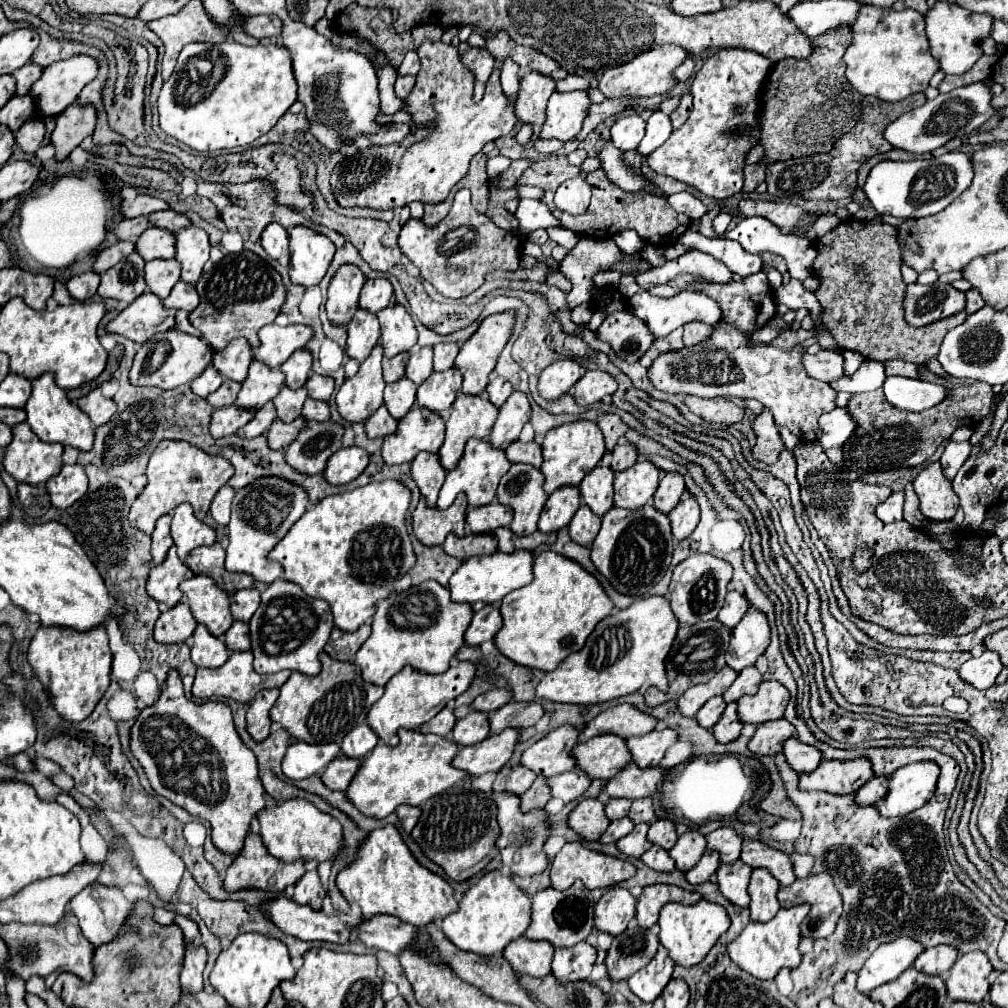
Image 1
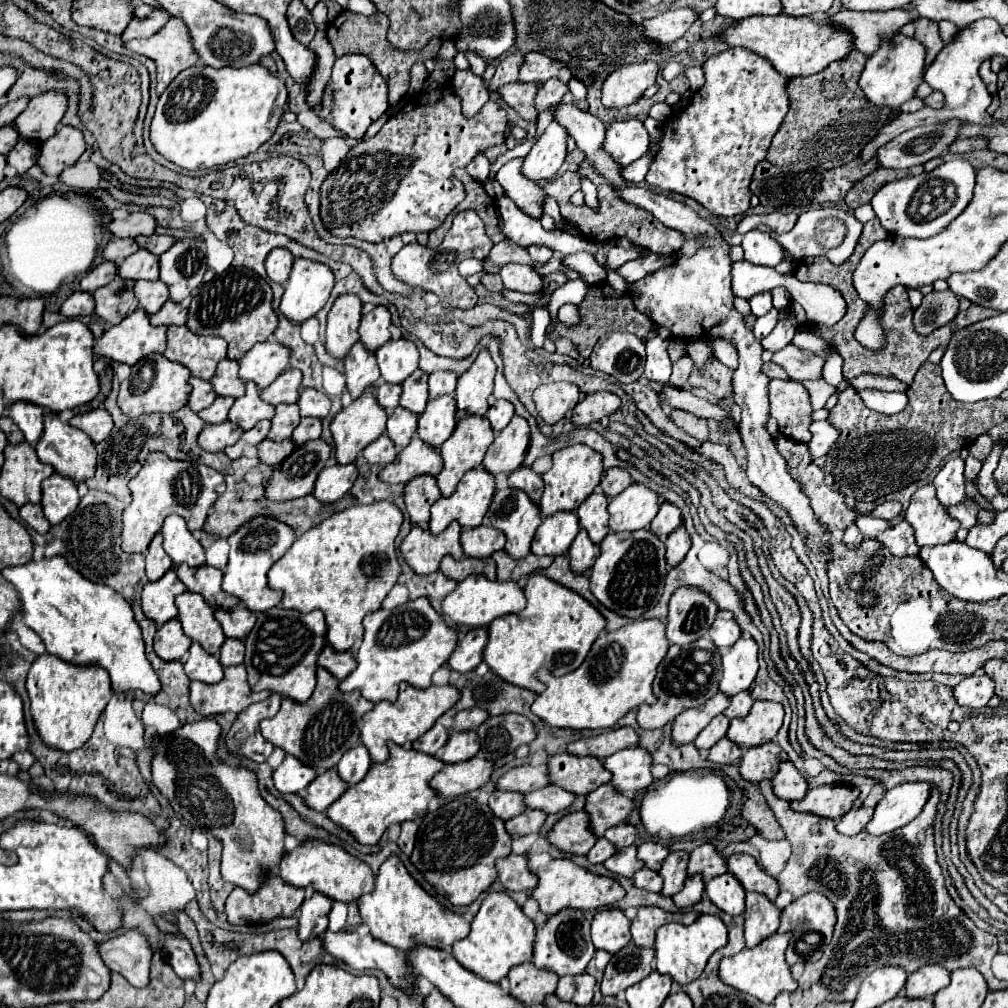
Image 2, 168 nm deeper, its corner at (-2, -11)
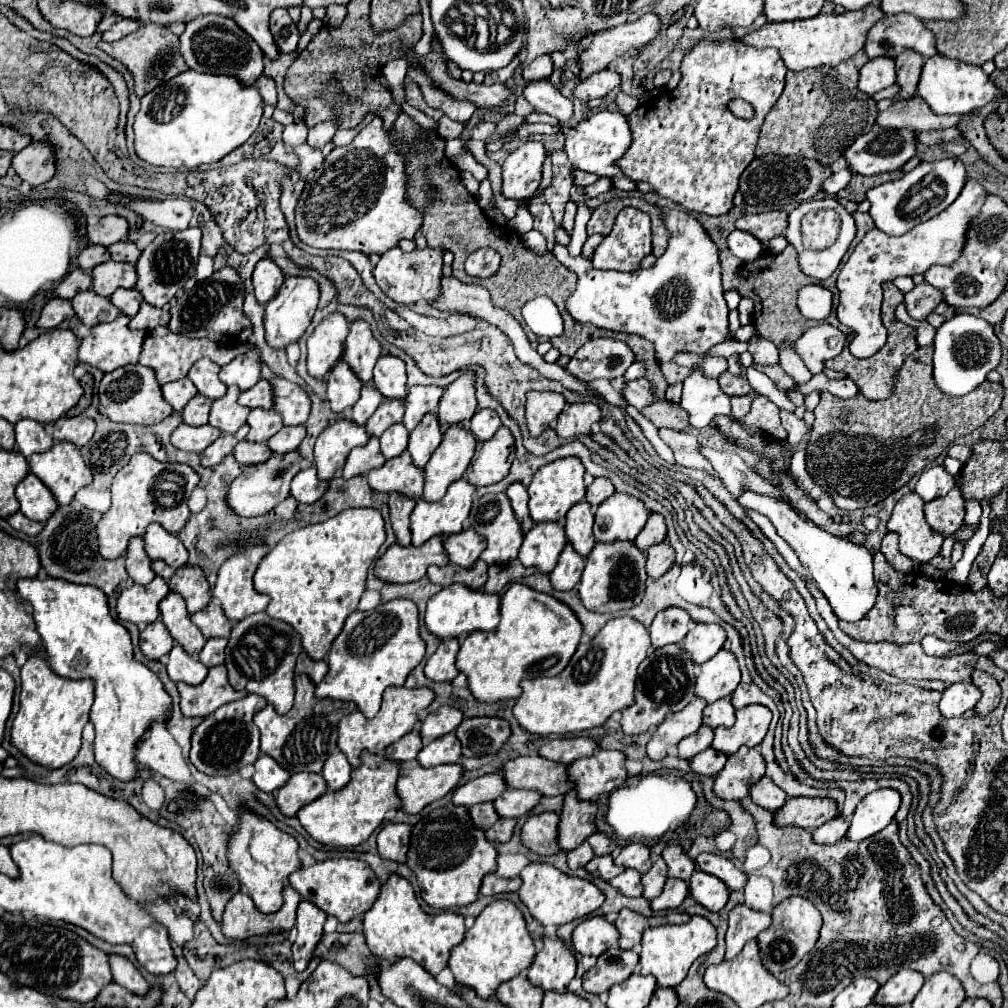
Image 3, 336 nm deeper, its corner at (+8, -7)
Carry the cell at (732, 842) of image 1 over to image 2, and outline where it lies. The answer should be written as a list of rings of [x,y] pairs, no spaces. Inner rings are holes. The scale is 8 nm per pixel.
[[[702,844],[690,852],[686,872],[688,876],[702,874],[704,880],[710,880],[726,872],[726,860],[720,856],[720,852],[712,844]]]

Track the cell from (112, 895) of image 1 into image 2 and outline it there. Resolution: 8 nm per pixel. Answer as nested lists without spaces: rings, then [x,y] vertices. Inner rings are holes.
[[[128,930],[126,934],[100,944],[98,950],[106,966],[112,972],[122,974],[132,986],[144,988],[148,984],[152,952],[142,934]]]

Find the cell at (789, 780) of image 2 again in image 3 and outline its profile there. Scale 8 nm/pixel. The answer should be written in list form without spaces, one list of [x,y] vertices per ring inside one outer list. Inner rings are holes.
[[[764,776],[760,782],[756,782],[750,790],[750,796],[756,804],[760,804],[762,808],[774,812],[778,808],[782,808],[788,800],[788,794],[768,776]]]

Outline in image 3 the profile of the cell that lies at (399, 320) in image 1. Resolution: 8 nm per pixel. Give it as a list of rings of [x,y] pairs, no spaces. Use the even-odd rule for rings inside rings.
[[[392,354],[380,356],[374,366],[374,386],[386,398],[404,398],[406,396],[406,364]]]

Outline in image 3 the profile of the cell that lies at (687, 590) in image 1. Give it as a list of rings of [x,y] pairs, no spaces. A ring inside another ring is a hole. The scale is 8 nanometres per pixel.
[[[672,606],[664,608],[662,612],[656,614],[654,622],[650,624],[650,638],[654,648],[662,648],[666,644],[678,644],[686,638],[690,630],[690,614],[684,608]]]

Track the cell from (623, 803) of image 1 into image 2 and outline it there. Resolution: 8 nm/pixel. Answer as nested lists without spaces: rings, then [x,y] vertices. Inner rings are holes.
[[[624,822],[624,824],[618,824],[618,826],[610,828],[604,838],[608,838],[608,842],[612,842],[616,850],[622,850],[622,848],[634,844],[634,840],[636,840],[636,828]]]

